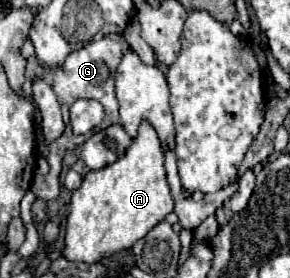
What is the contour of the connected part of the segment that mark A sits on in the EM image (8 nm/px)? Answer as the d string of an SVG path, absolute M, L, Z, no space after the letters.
M144 120L138 128L138 134L132 138L126 152L110 166L100 170L90 170L82 186L72 194L70 212L66 220L66 248L64 258L72 262L98 262L102 256L110 256L114 252L132 248L136 240L146 236L158 222L162 222L170 212L174 212L174 198L170 194L170 186L164 170L164 150L156 130Z

